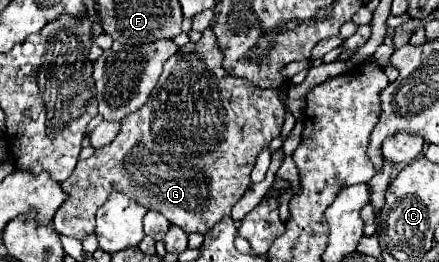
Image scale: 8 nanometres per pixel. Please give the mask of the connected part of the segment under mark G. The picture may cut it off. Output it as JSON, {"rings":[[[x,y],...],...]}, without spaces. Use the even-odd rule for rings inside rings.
{"rings":[[[215,20],[203,30],[199,42],[185,44],[165,62],[149,100],[121,120],[117,138],[111,144],[95,150],[91,158],[79,160],[73,174],[61,182],[67,200],[53,216],[53,228],[59,234],[77,240],[85,240],[89,234],[93,234],[95,212],[103,206],[111,192],[121,192],[147,210],[163,214],[171,224],[181,226],[187,234],[207,234],[221,218],[231,214],[231,208],[251,184],[249,174],[255,166],[257,154],[281,132],[285,104],[277,96],[277,90],[261,90],[251,86],[251,82],[233,78],[225,72],[225,54],[217,44],[213,24]]]}

